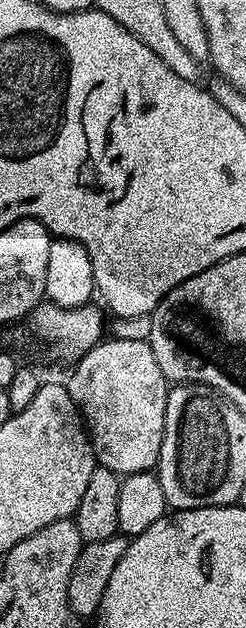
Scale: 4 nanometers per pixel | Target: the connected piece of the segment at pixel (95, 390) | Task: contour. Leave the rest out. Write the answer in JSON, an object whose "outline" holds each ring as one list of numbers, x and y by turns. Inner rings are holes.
{"outline":[[101,340,71,366,72,374,66,378,70,399,74,399,86,422,96,460,103,468,117,475,146,473,160,464,170,382,162,375,147,340,108,340]]}

